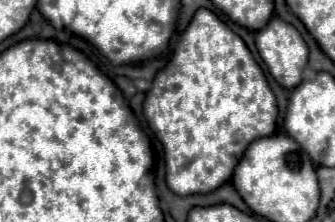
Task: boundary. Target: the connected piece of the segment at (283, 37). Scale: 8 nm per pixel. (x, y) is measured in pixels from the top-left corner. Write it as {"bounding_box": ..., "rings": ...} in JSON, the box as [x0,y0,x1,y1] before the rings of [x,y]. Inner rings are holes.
{"bounding_box":[256,16,308,88],"rings":[[[272,16],[270,24],[256,32],[256,48],[280,86],[294,88],[300,84],[308,62],[308,46],[292,24]]]}

